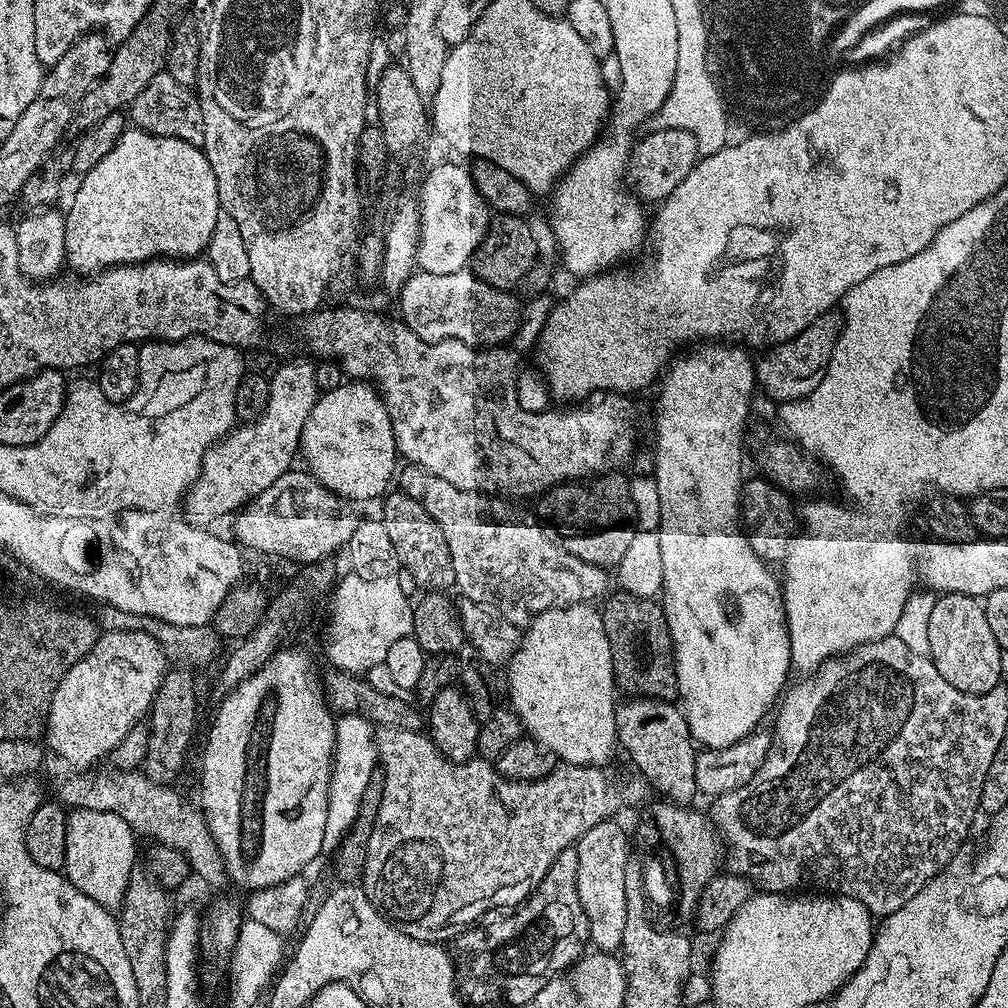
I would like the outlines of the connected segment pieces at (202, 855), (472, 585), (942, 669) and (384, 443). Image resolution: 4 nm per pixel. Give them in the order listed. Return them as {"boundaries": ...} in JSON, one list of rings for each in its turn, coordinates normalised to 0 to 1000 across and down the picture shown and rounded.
{"boundaries":[[[[107,760],[104,766],[99,766],[96,770],[93,767],[94,765],[91,764],[83,764],[78,768],[67,768],[71,770],[65,771],[60,778],[59,797],[68,803],[84,802],[85,804],[103,804],[110,808],[117,808],[119,812],[123,812],[128,816],[135,827],[140,830],[142,828],[152,829],[155,837],[164,837],[180,845],[187,853],[188,862],[193,868],[204,871],[207,879],[223,876],[222,852],[218,850],[218,845],[214,842],[214,836],[208,827],[208,819],[203,815],[202,807],[198,805],[197,801],[187,802],[186,796],[174,786],[176,784],[174,781],[149,776],[149,772],[145,772],[142,765],[139,764]]],[[[402,459],[396,465],[395,484],[407,490],[407,494],[419,498],[423,510],[435,518],[446,546],[446,558],[450,558],[451,582],[456,583],[455,590],[461,595],[499,601],[505,608],[535,609],[546,603],[561,603],[566,599],[587,599],[604,586],[604,568],[600,564],[585,562],[585,558],[577,558],[577,554],[569,554],[569,550],[563,548],[553,536],[548,535],[545,525],[535,519],[527,507],[519,508],[508,501],[511,499],[501,498],[488,490],[454,486],[454,482],[446,482],[446,478],[407,459]]],[[[949,587],[930,590],[927,605],[923,608],[923,645],[921,651],[925,660],[931,665],[931,669],[935,669],[935,673],[938,673],[938,677],[942,677],[942,681],[946,681],[946,685],[973,690],[986,685],[986,681],[993,678],[992,651],[994,651],[994,645],[990,641],[990,637],[986,637],[986,629],[978,617],[978,605],[969,592],[950,589]]],[[[349,377],[348,379],[340,379],[333,386],[327,386],[325,389],[320,390],[313,396],[313,402],[312,407],[308,407],[308,415],[304,415],[304,423],[300,423],[300,435],[298,436],[298,447],[297,451],[302,452],[305,467],[310,469],[310,473],[314,476],[319,482],[323,482],[323,486],[328,488],[336,488],[342,496],[346,498],[354,498],[353,496],[369,496],[380,493],[382,489],[386,487],[387,481],[390,479],[391,473],[395,468],[395,449],[393,447],[393,439],[391,438],[391,427],[387,423],[387,411],[383,407],[381,402],[381,395],[377,392],[376,388],[368,380],[359,377]]]]}

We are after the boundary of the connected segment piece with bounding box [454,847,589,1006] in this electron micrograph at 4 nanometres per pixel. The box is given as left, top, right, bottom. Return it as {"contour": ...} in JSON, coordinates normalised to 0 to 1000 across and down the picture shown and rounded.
{"contour":[[[570,840],[554,847],[540,873],[519,897],[495,911],[485,912],[484,915],[481,921],[468,919],[451,930],[450,955],[455,987],[465,997],[492,996],[497,992],[500,996],[518,998],[526,994],[526,990],[530,990],[530,986],[534,986],[534,982],[538,982],[544,972],[549,971],[550,965],[556,966],[560,959],[561,963],[564,957],[574,952],[584,936],[583,912],[573,891],[573,847]]]}

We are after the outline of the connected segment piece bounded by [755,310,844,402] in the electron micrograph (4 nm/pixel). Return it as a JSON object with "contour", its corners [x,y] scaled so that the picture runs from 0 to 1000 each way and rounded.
{"contour":[[[826,308],[808,315],[796,331],[784,335],[775,341],[768,341],[757,350],[755,357],[749,358],[750,380],[753,388],[759,389],[769,399],[795,397],[802,393],[812,379],[819,371],[819,363],[823,363],[823,355],[827,343],[831,339],[833,329],[837,326],[837,315],[832,309]]]}

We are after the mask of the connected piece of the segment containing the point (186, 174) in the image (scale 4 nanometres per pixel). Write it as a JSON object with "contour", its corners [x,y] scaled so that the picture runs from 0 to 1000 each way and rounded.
{"contour":[[[125,129],[121,137],[88,171],[82,172],[79,184],[71,194],[71,203],[65,206],[63,223],[65,224],[65,248],[63,257],[66,265],[72,266],[75,272],[94,272],[102,270],[105,266],[114,266],[116,262],[142,262],[145,258],[156,256],[194,256],[205,247],[208,232],[212,232],[212,220],[216,220],[216,212],[220,209],[216,196],[216,181],[212,177],[212,169],[208,169],[208,161],[202,156],[201,150],[195,144],[169,137],[168,135],[154,135],[148,131],[138,129]]]}

